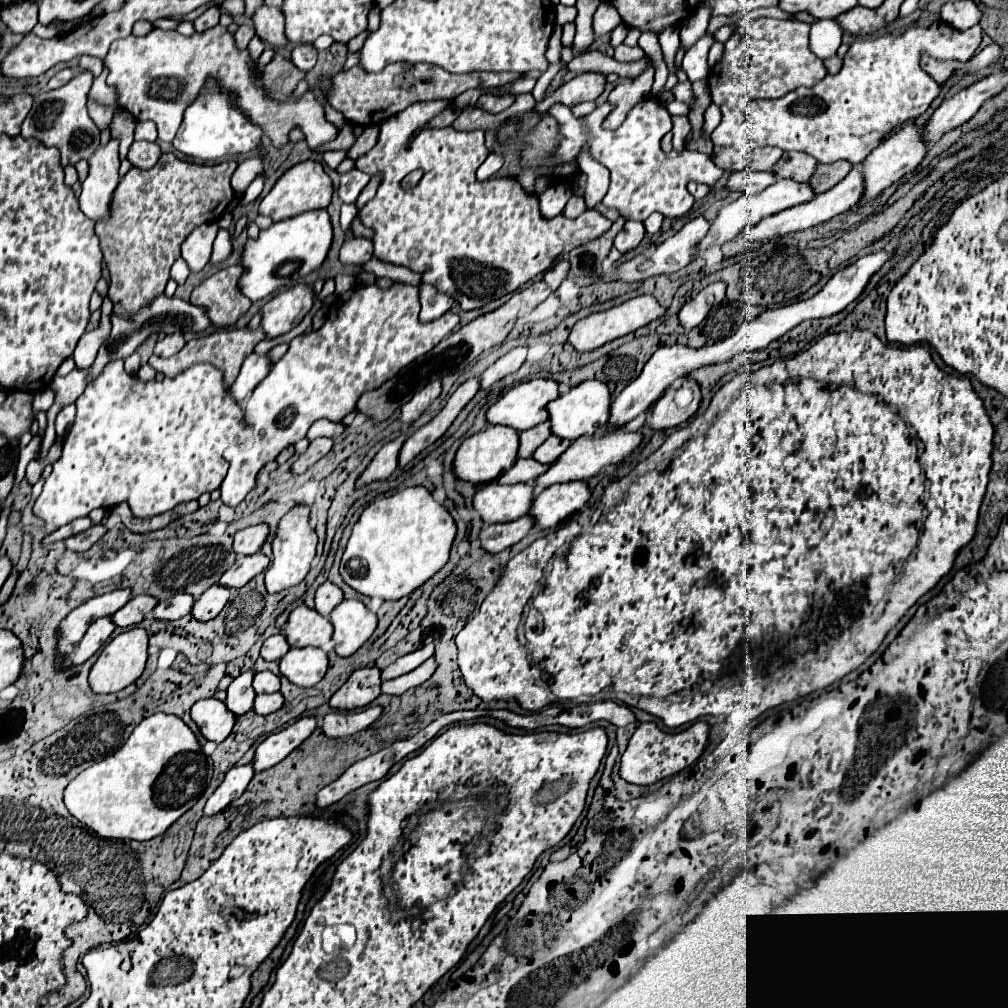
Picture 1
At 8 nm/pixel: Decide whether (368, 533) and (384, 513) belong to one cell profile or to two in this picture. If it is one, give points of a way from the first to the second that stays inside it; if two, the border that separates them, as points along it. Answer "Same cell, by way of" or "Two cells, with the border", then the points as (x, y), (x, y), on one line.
Same cell, by way of (376, 524)

